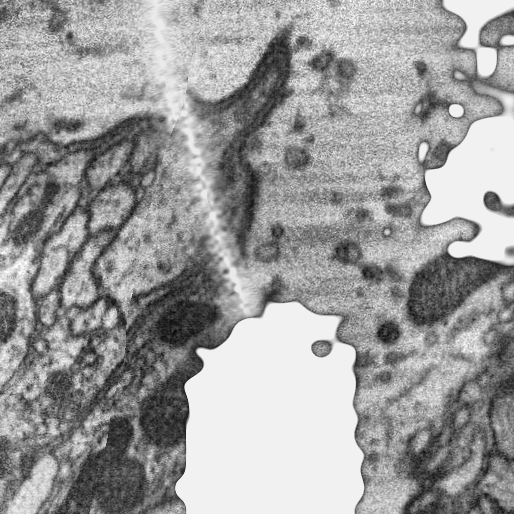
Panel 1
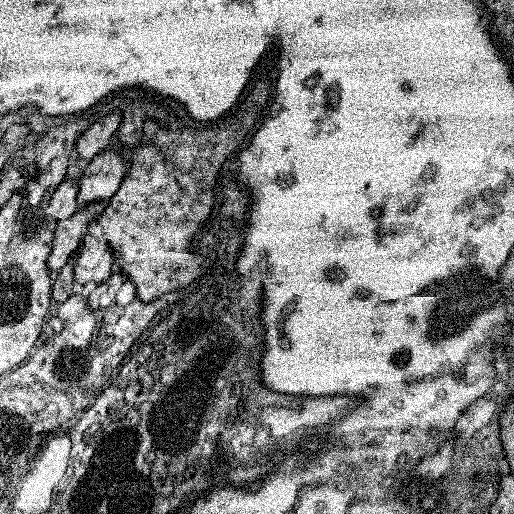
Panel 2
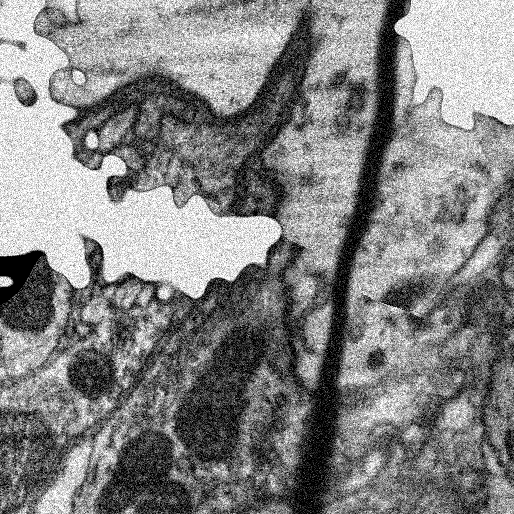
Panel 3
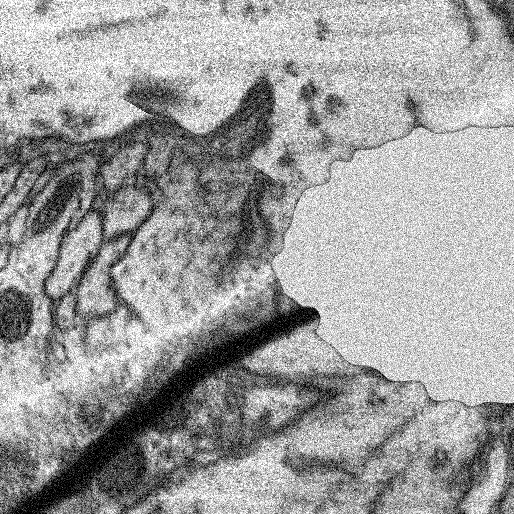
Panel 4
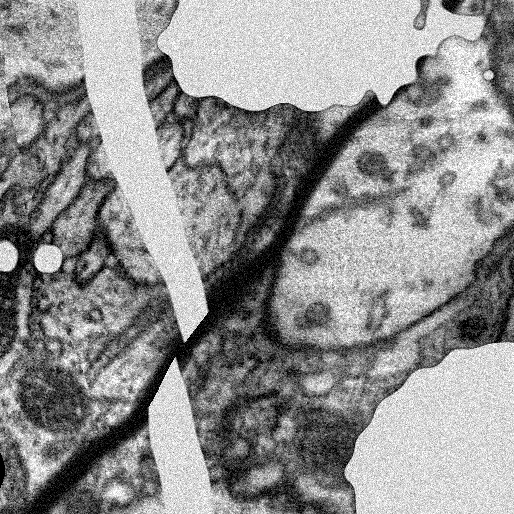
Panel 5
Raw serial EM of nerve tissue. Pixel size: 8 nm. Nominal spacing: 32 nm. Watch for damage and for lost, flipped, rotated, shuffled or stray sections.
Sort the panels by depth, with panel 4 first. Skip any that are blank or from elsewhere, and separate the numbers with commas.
4, 1, 2, 3, 5

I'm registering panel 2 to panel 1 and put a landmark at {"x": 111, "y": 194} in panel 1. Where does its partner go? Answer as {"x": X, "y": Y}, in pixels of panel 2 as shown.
{"x": 98, "y": 169}

